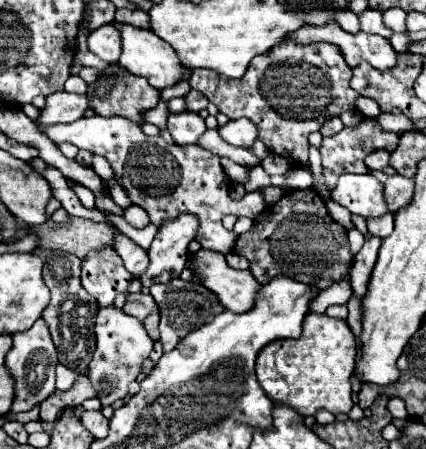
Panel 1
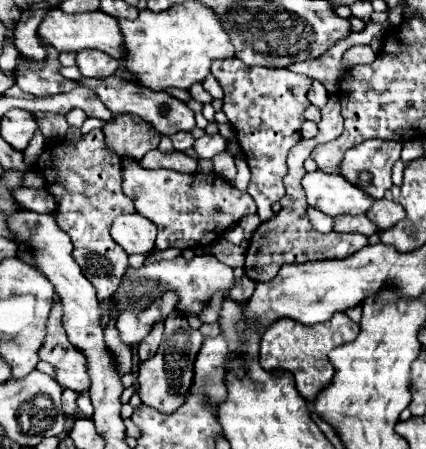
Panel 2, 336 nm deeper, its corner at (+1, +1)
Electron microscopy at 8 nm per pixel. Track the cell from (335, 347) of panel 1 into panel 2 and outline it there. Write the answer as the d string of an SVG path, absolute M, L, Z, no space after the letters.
M342 312L332 316L332 320L328 320L324 324L312 324L312 326L296 324L296 320L276 320L276 324L270 324L262 334L260 364L264 370L282 368L282 370L292 372L296 378L298 392L302 394L302 398L312 402L318 396L318 392L336 374L332 362L328 360L328 352L340 344L354 340L358 336L358 332L360 332L360 326L354 324Z

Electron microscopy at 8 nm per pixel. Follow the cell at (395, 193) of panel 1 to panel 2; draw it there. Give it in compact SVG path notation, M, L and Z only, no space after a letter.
M382 198L382 200L376 200L370 206L370 210L366 212L366 216L368 216L368 220L372 220L376 224L378 232L384 232L384 230L392 228L394 224L398 224L400 220L404 220L406 212L404 212L404 208L400 204Z

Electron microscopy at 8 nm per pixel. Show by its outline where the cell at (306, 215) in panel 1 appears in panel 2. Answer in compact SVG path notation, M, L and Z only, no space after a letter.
M330 96L330 100L326 102L326 106L322 108L322 120L318 122L318 134L312 140L300 140L292 152L288 154L288 174L284 176L284 186L286 186L286 194L280 200L282 210L268 222L262 222L252 240L250 246L246 250L246 264L244 264L244 272L256 280L256 282L268 282L272 280L272 276L276 276L276 272L280 270L280 266L284 264L300 264L300 262L308 262L308 260L328 260L328 258L344 258L350 256L354 252L358 252L360 248L368 246L368 238L362 234L338 234L338 232L328 232L328 234L320 234L312 228L312 224L308 222L306 216L306 196L302 190L302 176L306 174L304 170L304 160L310 156L310 152L314 150L314 146L336 140L342 132L342 114L340 114L340 100L336 96Z

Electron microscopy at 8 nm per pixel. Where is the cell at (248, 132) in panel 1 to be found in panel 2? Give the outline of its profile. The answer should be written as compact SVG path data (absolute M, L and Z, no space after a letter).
M204 134L202 138L198 138L194 142L194 150L196 150L198 158L212 158L214 154L226 150L226 140L220 134L216 134L216 136Z

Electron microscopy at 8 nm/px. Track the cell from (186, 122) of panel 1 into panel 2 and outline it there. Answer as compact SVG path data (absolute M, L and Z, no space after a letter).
M82 76L82 78L78 78L78 84L92 88L96 92L96 96L100 96L102 104L108 106L108 110L114 112L116 116L120 116L120 114L138 116L144 122L152 124L160 134L176 134L180 130L190 132L196 126L194 112L186 106L186 102L182 102L174 96L168 96L166 92L152 92L152 90L148 90L144 86L138 86L134 82L126 82L120 76L108 76L104 80L92 80L92 78Z

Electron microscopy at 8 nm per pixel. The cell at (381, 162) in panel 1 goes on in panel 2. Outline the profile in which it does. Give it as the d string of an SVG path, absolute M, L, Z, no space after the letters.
M364 140L344 154L340 176L366 192L370 198L380 200L392 188L392 166L400 158L402 144L392 140Z

